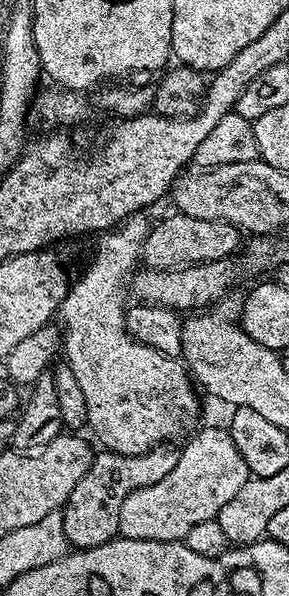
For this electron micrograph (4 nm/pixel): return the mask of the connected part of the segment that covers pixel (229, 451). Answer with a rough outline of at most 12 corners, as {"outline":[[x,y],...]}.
{"outline":[[226,427],[201,428],[133,490],[122,539],[186,541],[249,479]]}

